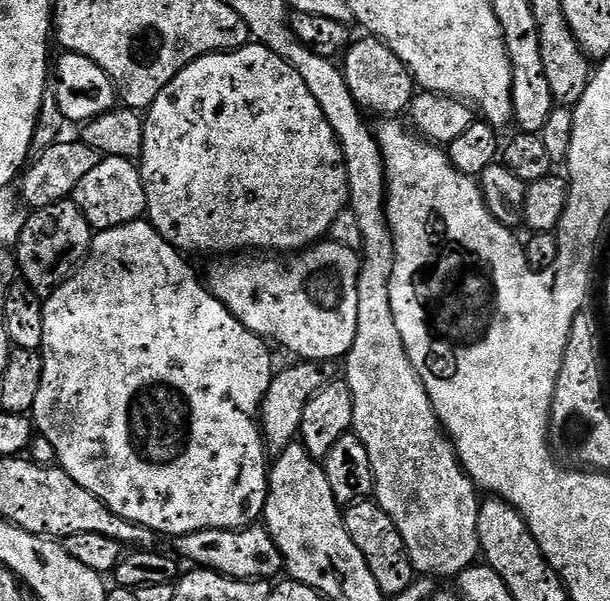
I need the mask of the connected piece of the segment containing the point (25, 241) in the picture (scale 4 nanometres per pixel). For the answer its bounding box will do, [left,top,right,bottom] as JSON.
[16,200,95,296]

